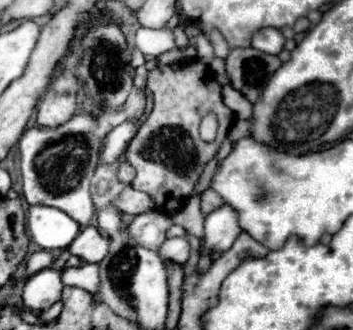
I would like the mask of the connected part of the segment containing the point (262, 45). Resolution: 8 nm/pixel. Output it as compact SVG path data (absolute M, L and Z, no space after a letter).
M262 28L262 30L254 32L250 46L256 50L262 50L266 54L278 54L284 48L284 36L276 28Z

